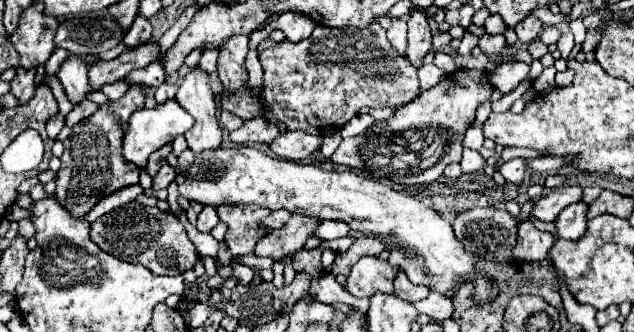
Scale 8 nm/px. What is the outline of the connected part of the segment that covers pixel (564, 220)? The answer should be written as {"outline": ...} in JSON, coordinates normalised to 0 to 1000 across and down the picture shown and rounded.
{"outline":[[[916,605],[891,623],[875,660],[879,714],[897,720],[897,726],[910,726],[913,714],[920,714],[923,696],[926,696],[923,648],[926,648],[926,617],[916,611]]]}

